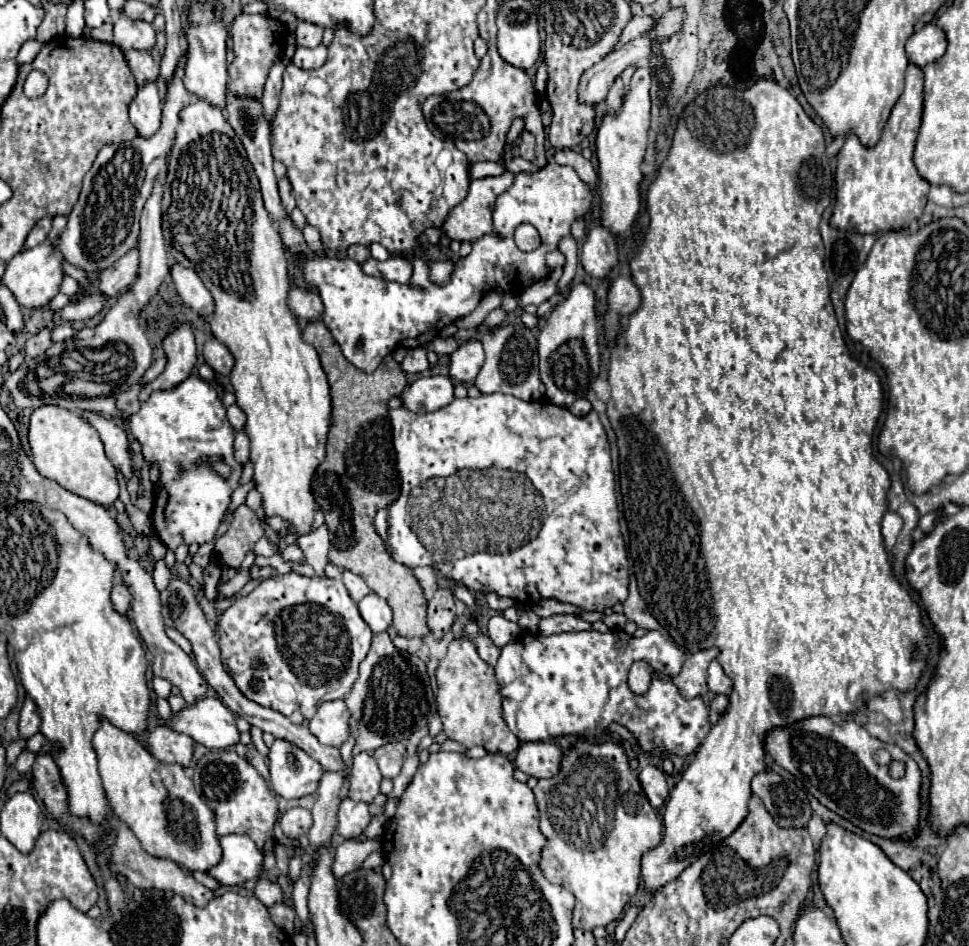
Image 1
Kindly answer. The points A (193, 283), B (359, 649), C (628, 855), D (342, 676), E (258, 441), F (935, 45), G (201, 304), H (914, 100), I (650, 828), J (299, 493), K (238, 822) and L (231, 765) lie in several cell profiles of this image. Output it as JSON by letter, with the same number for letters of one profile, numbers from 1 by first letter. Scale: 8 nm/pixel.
{"A":1,"B":2,"C":3,"D":2,"E":4,"F":5,"G":1,"H":6,"I":3,"J":4,"K":7,"L":7}

